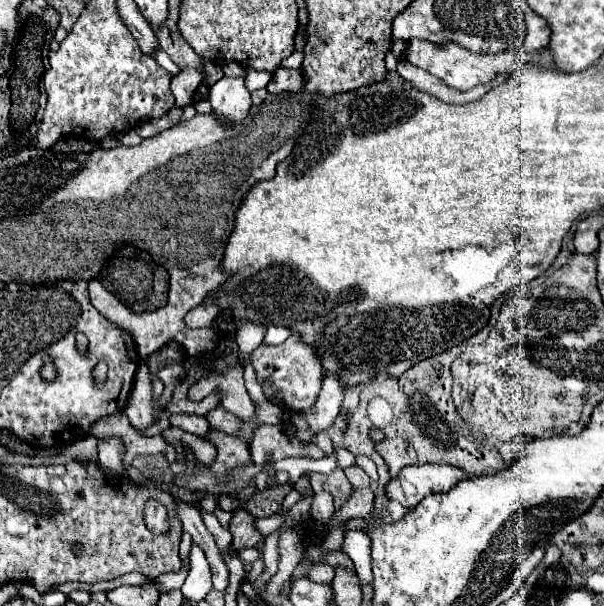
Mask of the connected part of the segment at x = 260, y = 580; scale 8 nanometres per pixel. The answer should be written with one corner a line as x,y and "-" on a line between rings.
280,529
270,534
263,548
262,558
264,560
265,568
263,573
253,582
255,590
263,588
267,581
269,581
278,571
278,539
280,538

